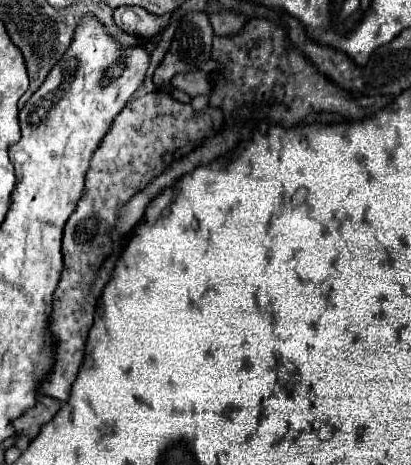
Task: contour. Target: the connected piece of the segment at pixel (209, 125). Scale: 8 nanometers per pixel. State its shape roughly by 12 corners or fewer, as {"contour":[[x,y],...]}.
{"contour":[[168,92],[130,100],[90,158],[52,298],[60,402],[84,362],[96,298],[124,240],[118,208],[222,112]]}

